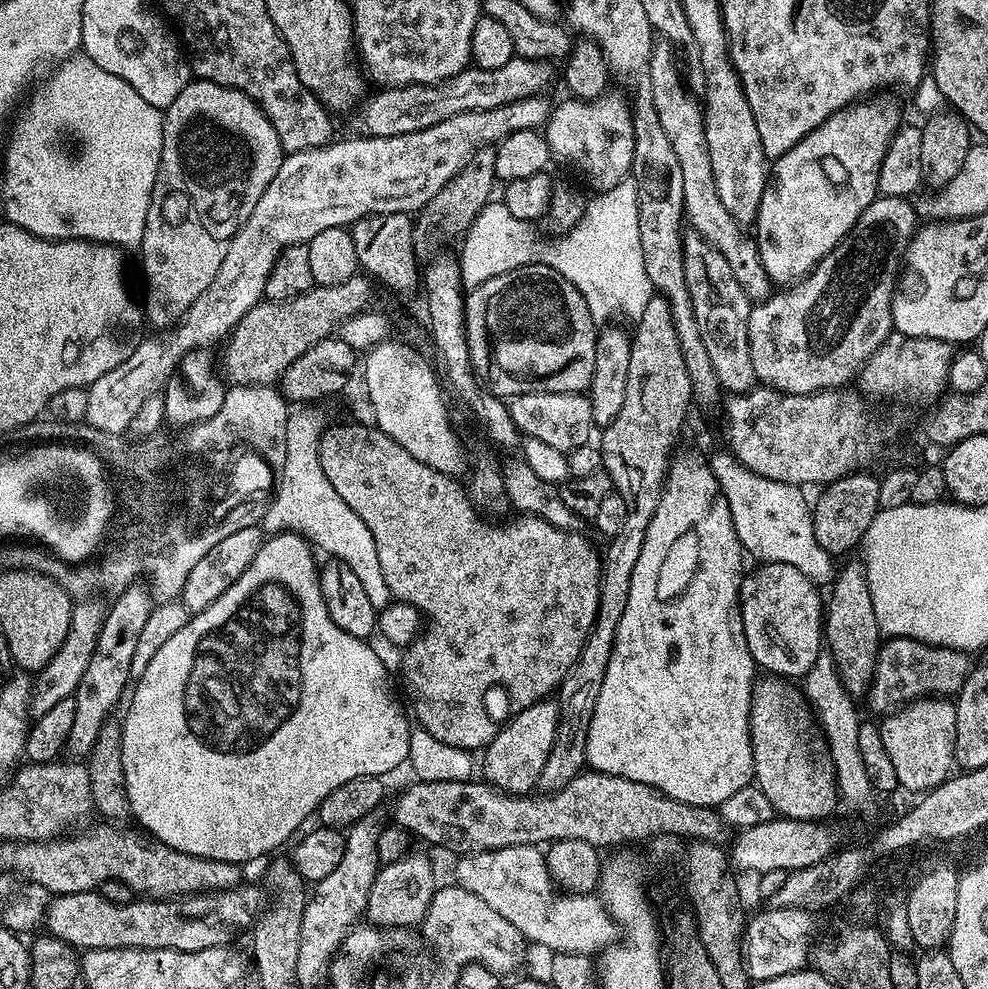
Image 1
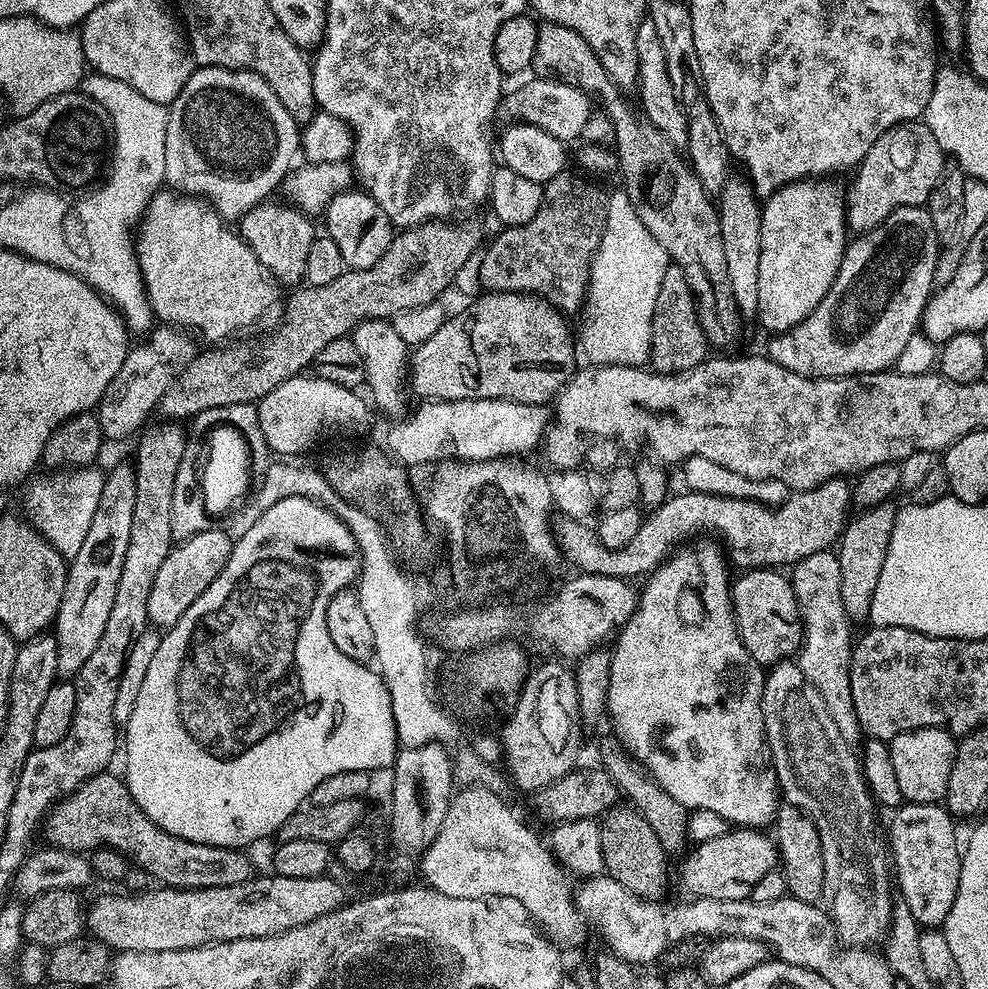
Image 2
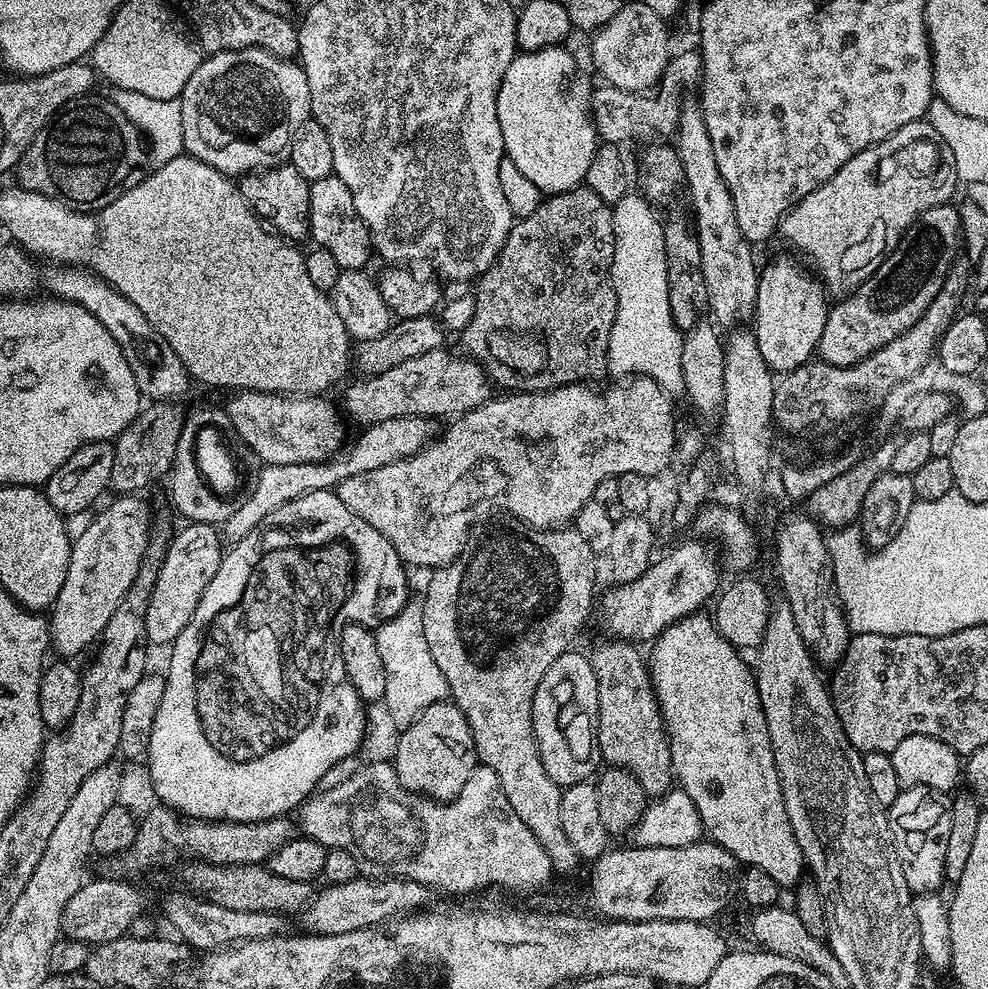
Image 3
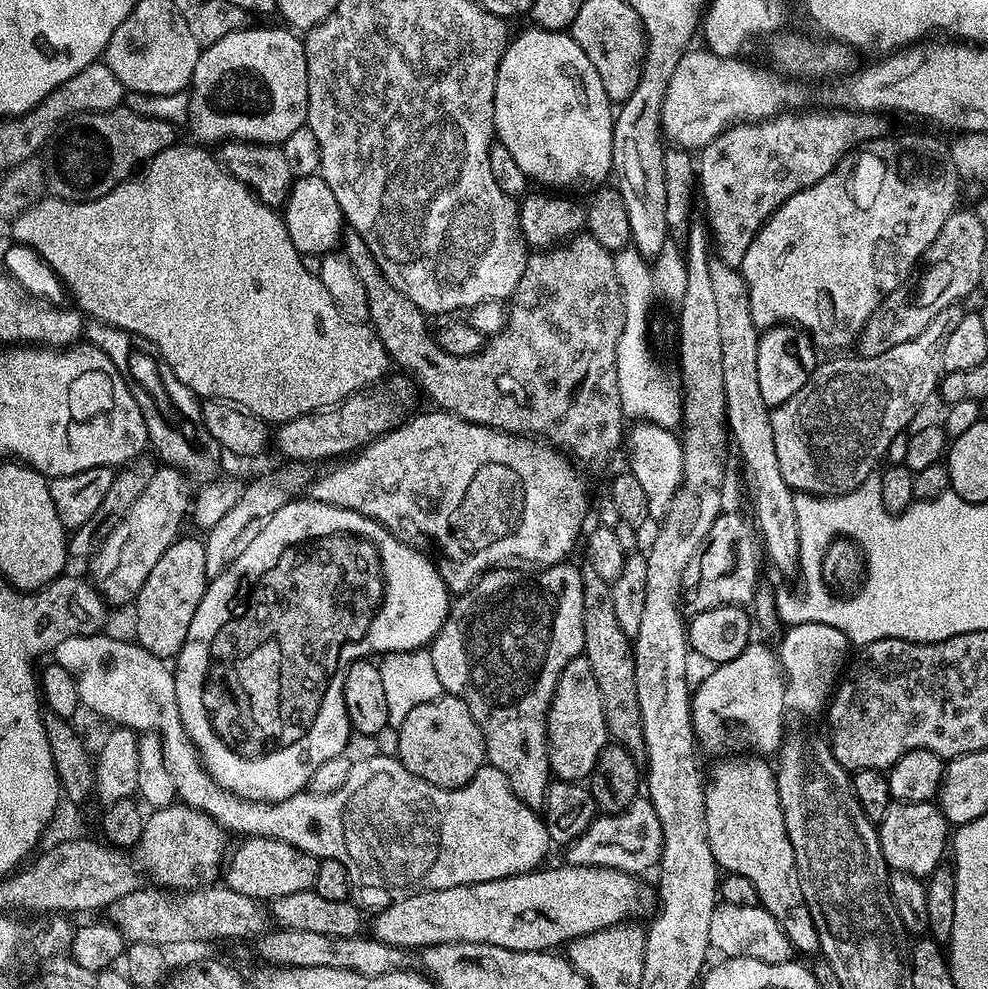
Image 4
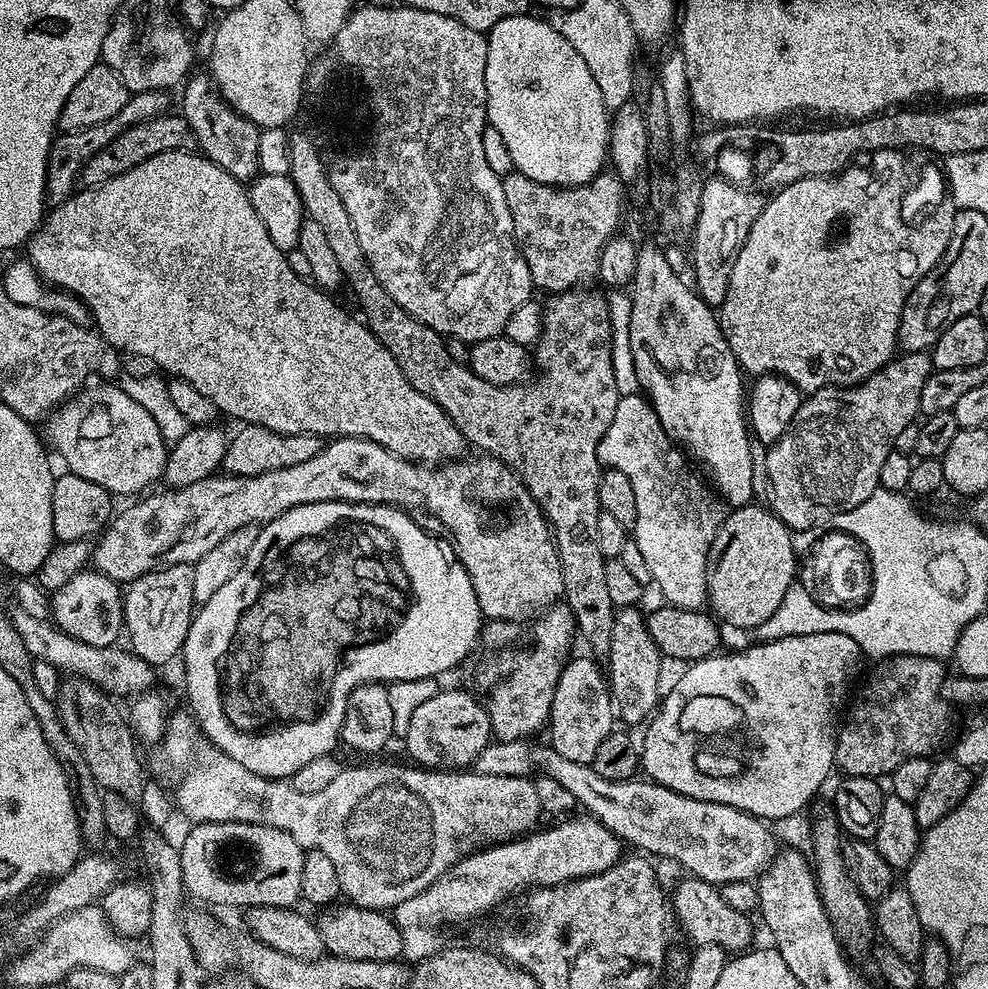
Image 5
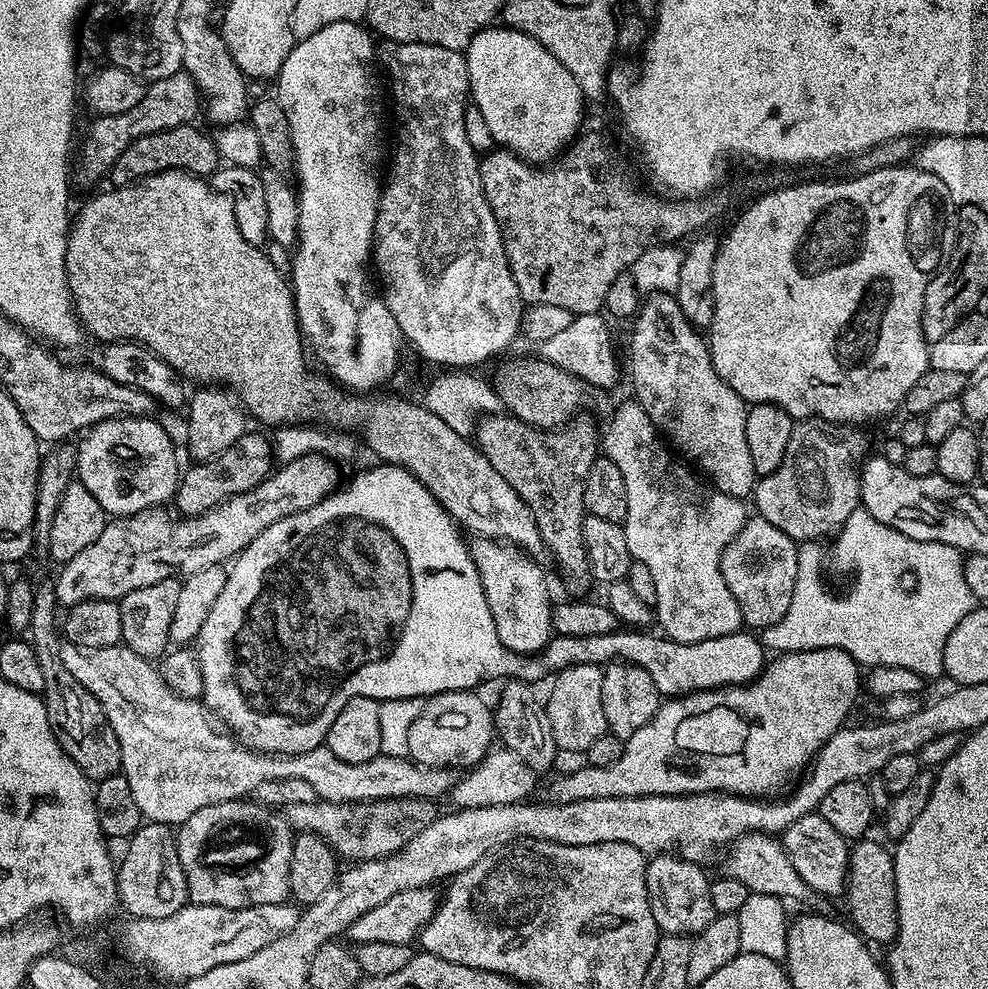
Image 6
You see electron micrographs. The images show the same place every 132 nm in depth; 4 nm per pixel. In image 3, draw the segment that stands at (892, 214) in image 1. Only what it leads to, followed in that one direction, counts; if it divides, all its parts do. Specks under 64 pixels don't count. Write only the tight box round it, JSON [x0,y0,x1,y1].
[818,203,960,366]

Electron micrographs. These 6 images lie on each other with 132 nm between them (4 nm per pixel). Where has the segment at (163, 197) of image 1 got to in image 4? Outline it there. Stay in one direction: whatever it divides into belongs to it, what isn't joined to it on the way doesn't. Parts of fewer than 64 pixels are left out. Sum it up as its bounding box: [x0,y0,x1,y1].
[188,26,308,146]

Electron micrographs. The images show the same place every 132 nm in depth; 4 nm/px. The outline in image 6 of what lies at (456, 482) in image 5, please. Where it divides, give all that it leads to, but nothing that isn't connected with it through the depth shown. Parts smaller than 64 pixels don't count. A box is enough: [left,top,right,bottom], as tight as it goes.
[54,452,554,654]

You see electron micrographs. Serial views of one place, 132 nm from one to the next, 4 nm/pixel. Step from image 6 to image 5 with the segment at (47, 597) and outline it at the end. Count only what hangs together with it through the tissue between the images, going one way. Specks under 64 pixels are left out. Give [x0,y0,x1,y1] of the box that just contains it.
[57,675,146,806]

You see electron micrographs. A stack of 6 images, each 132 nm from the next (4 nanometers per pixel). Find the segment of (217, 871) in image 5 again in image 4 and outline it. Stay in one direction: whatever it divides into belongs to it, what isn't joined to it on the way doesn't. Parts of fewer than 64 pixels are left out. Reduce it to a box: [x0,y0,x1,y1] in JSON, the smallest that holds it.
[222,836,320,902]

